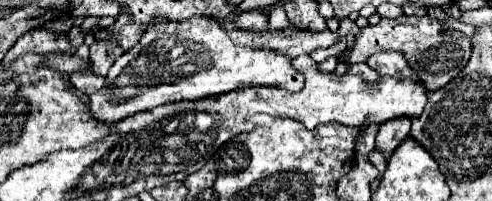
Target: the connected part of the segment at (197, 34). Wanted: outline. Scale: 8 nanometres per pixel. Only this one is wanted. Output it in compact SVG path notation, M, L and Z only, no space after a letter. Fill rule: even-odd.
M194 16L182 22L154 20L142 40L112 64L102 90L88 96L88 110L98 122L114 124L134 112L178 100L218 96L242 86L282 86L298 92L304 86L304 78L292 68L290 58L276 50L234 46L214 18Z

